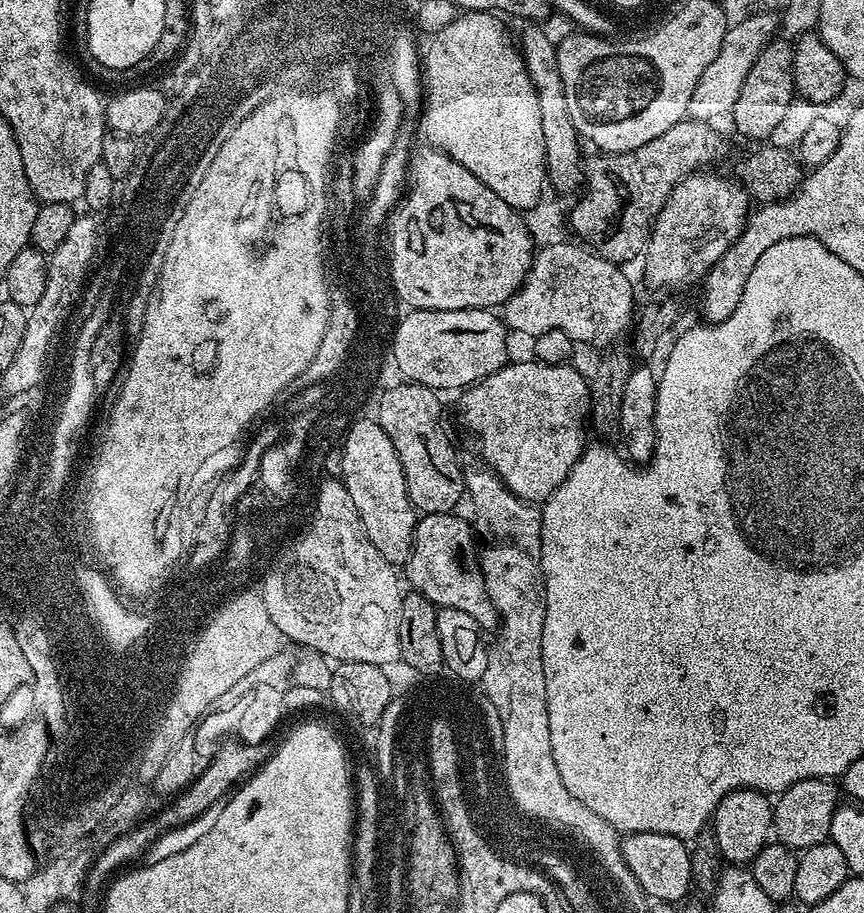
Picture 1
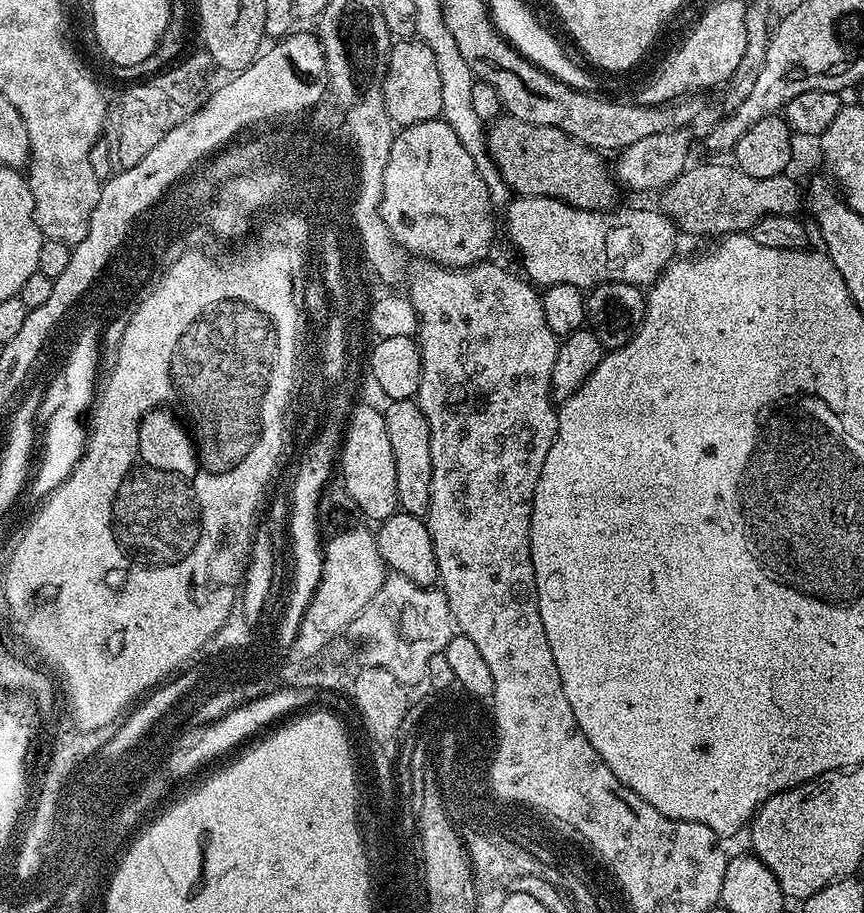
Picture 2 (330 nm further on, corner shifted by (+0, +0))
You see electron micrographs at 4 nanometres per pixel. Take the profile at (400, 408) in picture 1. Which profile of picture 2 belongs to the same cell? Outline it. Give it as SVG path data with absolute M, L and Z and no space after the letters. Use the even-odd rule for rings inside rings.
M415 399L394 400L383 409L390 450L394 450L394 474L398 478L398 508L415 516L427 517L430 506L432 459L430 458L430 426Z

